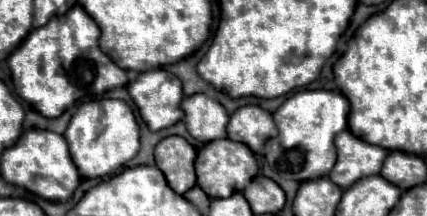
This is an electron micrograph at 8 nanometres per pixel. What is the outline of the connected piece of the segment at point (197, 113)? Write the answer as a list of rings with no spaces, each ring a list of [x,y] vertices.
[[[196,93],[184,97],[182,109],[184,109],[186,129],[194,139],[206,143],[212,139],[226,137],[228,111],[216,99],[204,93]]]

